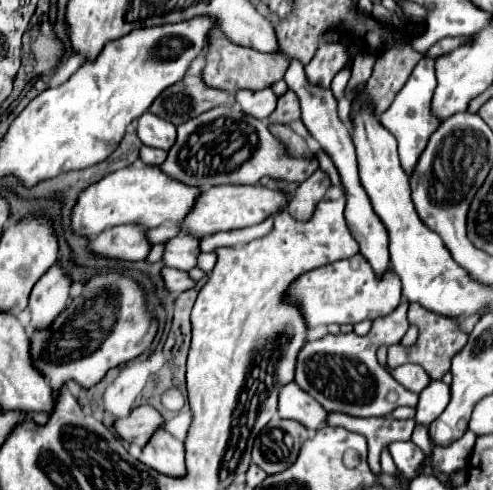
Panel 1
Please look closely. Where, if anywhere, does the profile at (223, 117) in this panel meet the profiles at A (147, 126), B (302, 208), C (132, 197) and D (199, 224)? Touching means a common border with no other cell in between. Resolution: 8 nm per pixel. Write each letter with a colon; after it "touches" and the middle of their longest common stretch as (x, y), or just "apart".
A: touches (175, 138)
B: touches (309, 177)
C: touches (175, 179)
D: touches (229, 183)

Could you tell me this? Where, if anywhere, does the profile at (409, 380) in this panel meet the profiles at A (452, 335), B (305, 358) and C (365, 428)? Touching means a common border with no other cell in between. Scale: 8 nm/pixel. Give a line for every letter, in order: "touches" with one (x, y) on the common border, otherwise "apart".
A: touches (411, 363)
B: touches (399, 381)
C: apart

